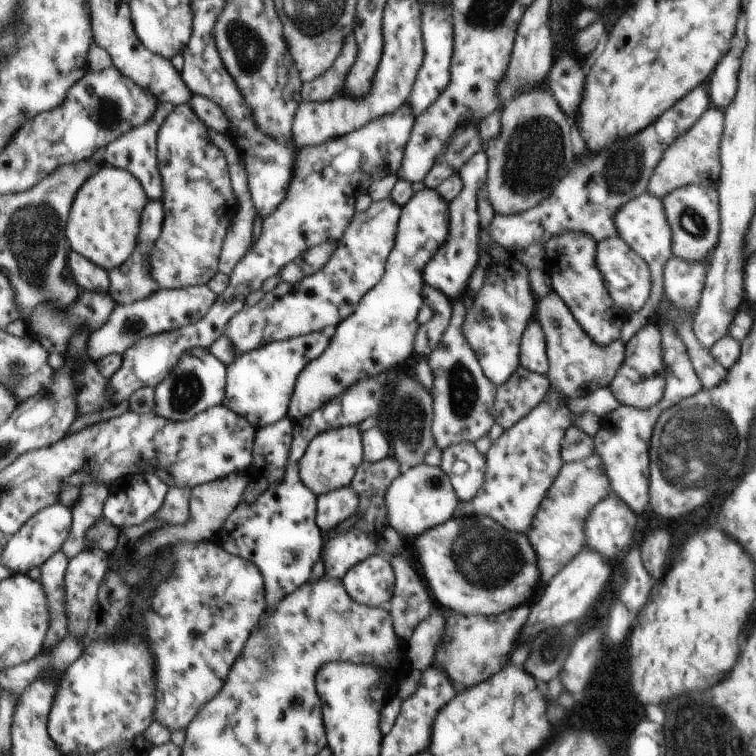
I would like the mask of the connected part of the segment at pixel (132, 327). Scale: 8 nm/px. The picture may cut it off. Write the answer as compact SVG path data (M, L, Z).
M204 284L177 289L158 289L152 296L140 302L117 305L114 312L108 316L108 322L102 328L89 334L86 340L86 346L88 346L86 354L95 363L109 354L120 353L122 355L125 350L142 338L156 336L198 322L206 316L216 299L217 295L208 288L207 284Z

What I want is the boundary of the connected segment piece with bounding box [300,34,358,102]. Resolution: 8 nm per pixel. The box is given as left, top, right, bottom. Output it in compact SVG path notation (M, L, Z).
M350 34L344 42L344 48L340 56L334 60L332 67L324 74L310 82L303 82L300 94L304 101L323 102L332 98L336 93L344 90L344 80L358 56L357 44L353 34Z

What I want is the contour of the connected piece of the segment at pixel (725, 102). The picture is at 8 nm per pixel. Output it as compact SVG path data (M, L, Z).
M732 48L718 62L716 70L710 76L710 82L706 82L712 106L724 110L734 100L738 88L742 56L742 50Z

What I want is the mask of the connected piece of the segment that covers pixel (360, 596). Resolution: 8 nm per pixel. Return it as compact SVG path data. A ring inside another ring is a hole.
M380 552L355 564L341 579L354 602L371 607L387 607L395 587L394 570Z

